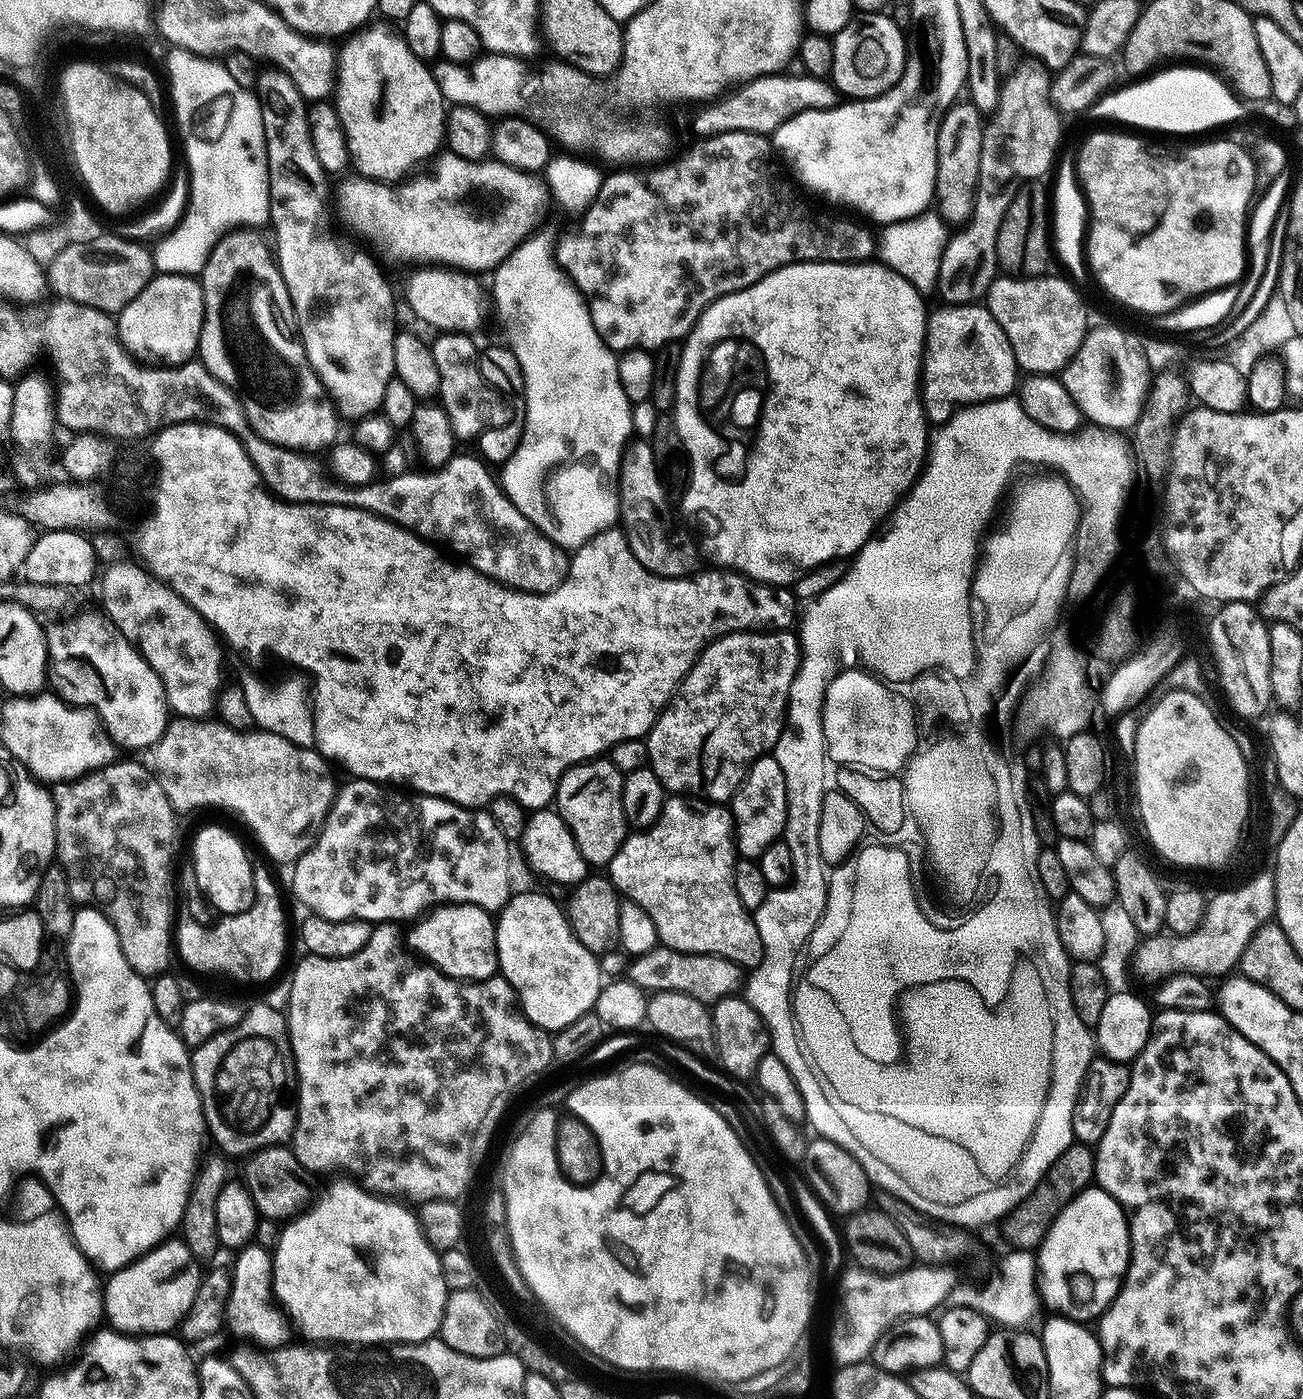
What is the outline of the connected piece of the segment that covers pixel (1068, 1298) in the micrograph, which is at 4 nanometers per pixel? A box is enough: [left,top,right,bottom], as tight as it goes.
[1038,1186,1130,1322]

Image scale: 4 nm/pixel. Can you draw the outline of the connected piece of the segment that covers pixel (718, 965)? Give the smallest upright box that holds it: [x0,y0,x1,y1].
[626,946,738,1006]

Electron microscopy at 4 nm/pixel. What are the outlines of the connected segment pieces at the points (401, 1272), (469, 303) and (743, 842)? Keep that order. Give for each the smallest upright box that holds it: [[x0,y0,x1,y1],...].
[[272,1179,450,1346],[408,266,486,333],[730,754,788,861]]

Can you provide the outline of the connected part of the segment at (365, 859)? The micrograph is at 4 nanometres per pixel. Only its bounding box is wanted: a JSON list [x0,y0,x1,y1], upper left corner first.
[291,778,514,926]

